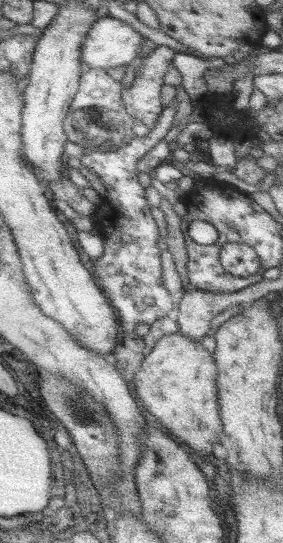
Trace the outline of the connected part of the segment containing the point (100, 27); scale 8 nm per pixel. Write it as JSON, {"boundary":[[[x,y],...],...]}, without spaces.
{"boundary":[[[112,17],[98,19],[82,40],[82,65],[102,71],[130,65],[142,44],[144,38],[133,26]]]}

